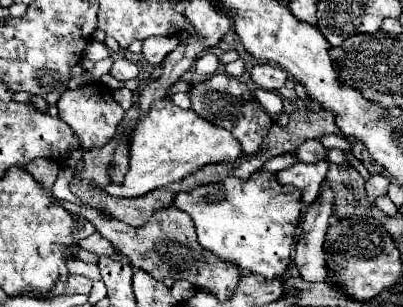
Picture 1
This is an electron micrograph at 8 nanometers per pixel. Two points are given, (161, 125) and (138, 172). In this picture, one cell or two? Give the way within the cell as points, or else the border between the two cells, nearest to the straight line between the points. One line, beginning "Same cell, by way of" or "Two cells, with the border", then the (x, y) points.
Same cell, by way of (156, 151)

